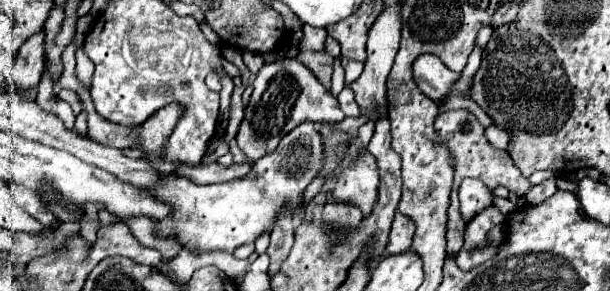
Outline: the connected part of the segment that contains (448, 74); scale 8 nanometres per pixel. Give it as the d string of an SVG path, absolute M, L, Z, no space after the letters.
M423 53L413 63L413 79L427 97L439 103L451 91L451 83L457 81L457 73L449 71L437 55Z

